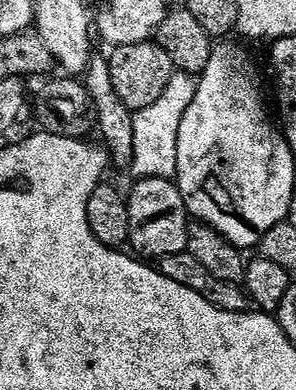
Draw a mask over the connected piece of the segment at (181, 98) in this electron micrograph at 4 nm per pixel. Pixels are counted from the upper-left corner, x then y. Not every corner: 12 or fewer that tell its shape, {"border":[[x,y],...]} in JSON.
{"border":[[176,71],[133,117],[136,178],[174,178],[181,119],[197,95]]}

